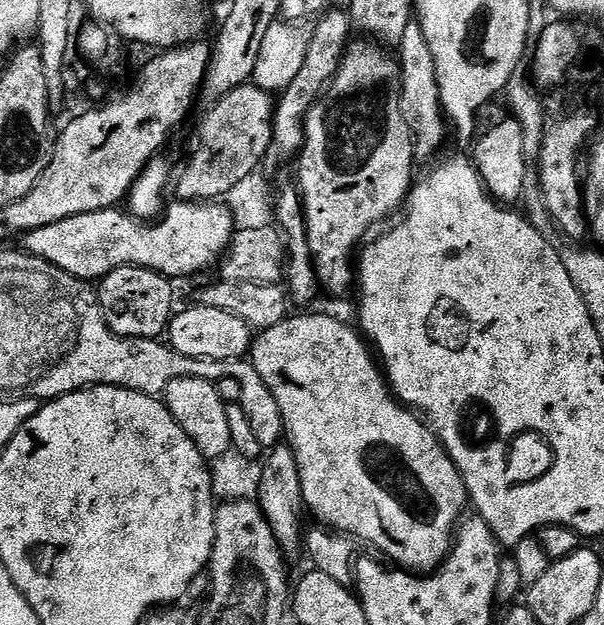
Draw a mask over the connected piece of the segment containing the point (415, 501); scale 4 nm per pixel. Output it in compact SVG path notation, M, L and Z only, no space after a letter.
M290 314L283 322L279 322L279 326L271 326L256 333L251 349L251 362L255 370L259 370L259 378L267 382L267 390L275 394L275 402L279 402L279 410L283 414L285 423L284 439L295 454L295 462L299 462L301 493L305 499L306 509L310 513L313 511L321 519L318 521L324 527L334 532L348 534L358 541L361 539L374 544L382 552L380 553L382 557L390 556L394 560L392 561L394 565L414 574L429 574L440 568L441 563L448 558L453 548L455 533L466 515L464 514L465 504L467 508L470 503L469 491L465 488L465 479L461 477L461 472L450 458L448 450L441 445L441 439L434 434L433 429L416 411L410 410L393 395L389 381L386 380L384 371L379 367L370 345L363 339L362 333L356 327L353 328L348 328L343 321L336 320L333 316Z

